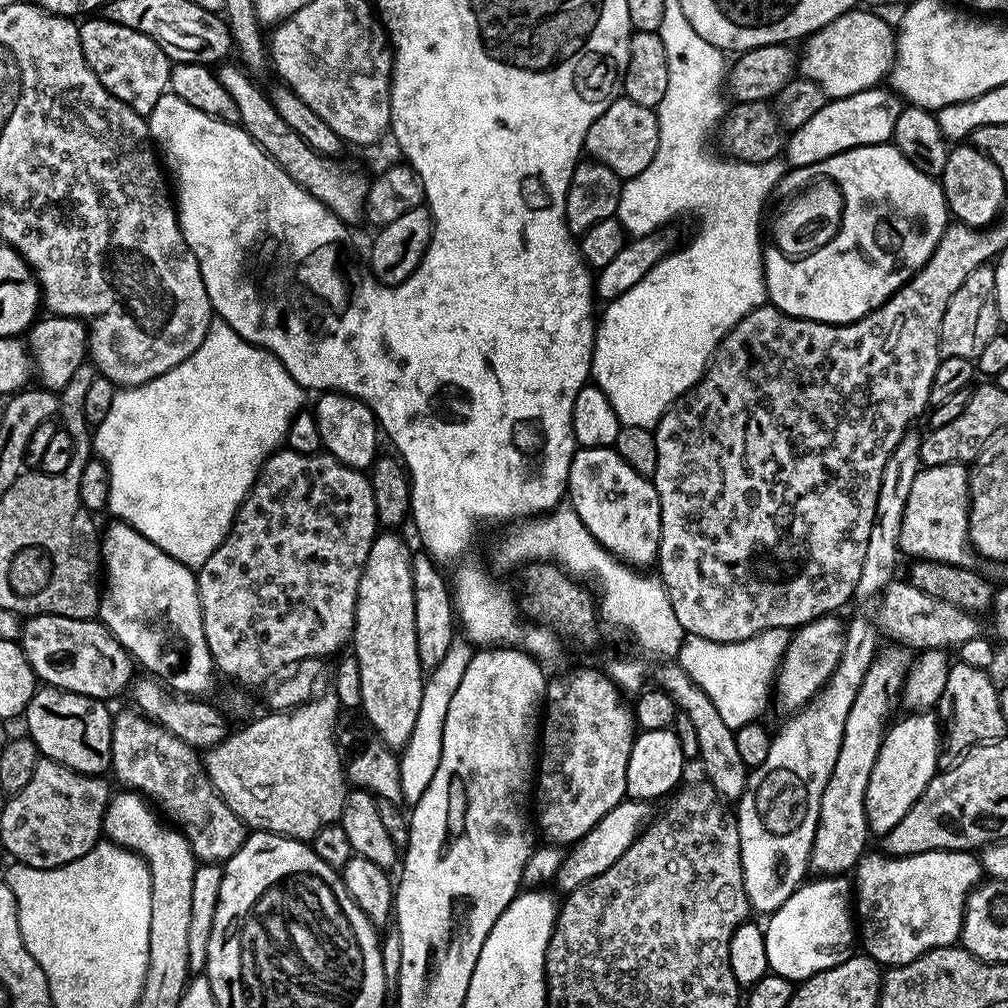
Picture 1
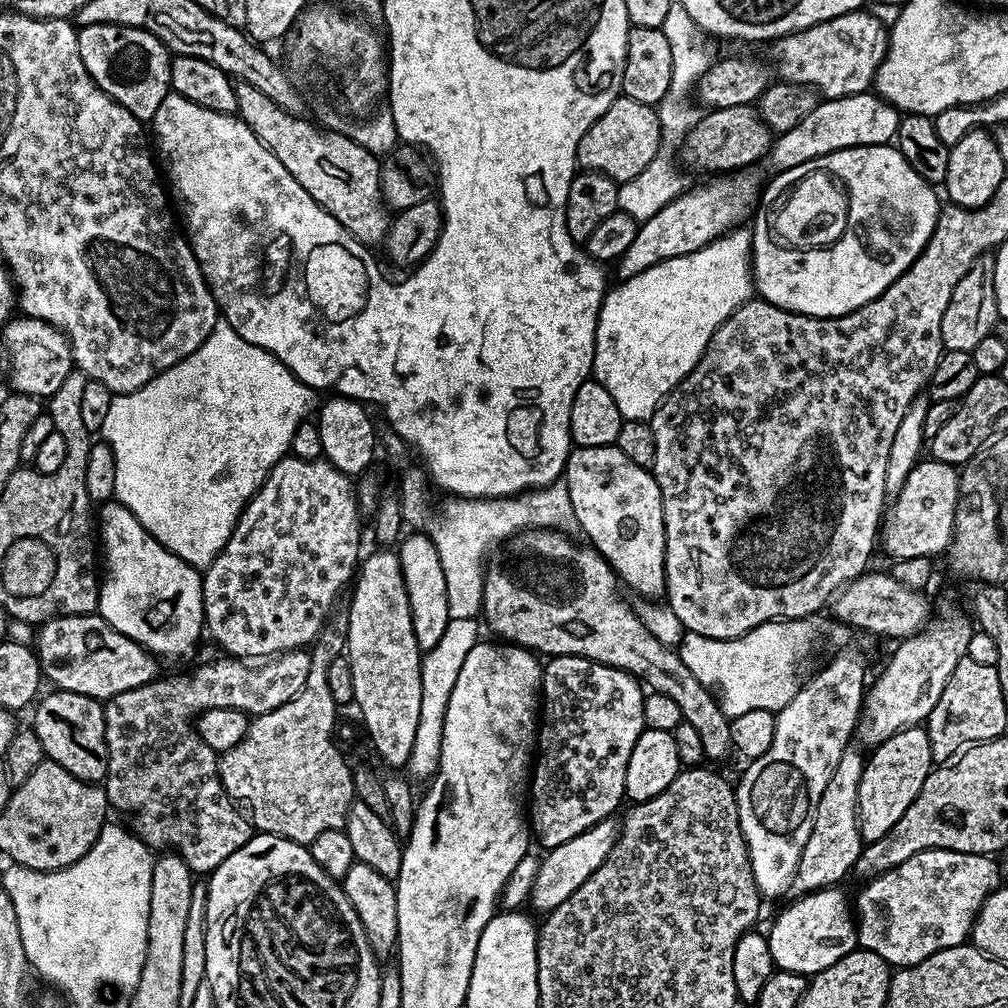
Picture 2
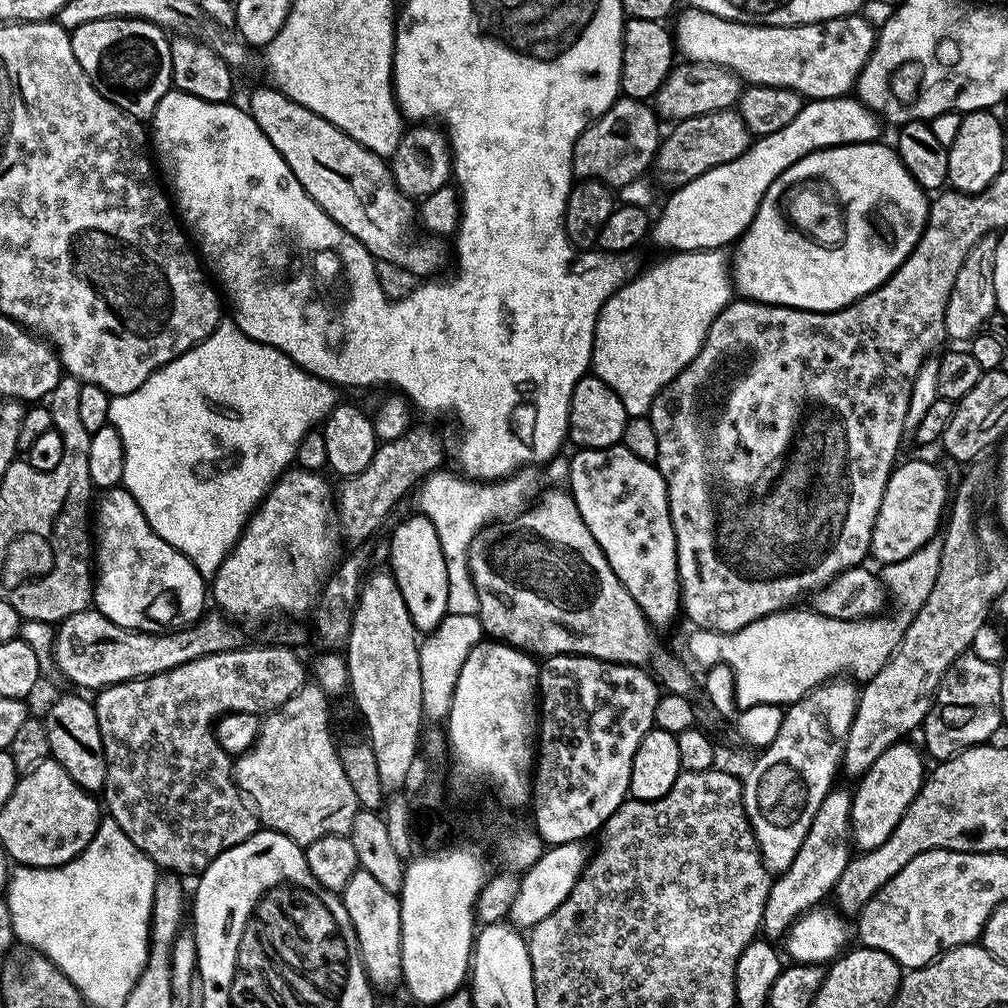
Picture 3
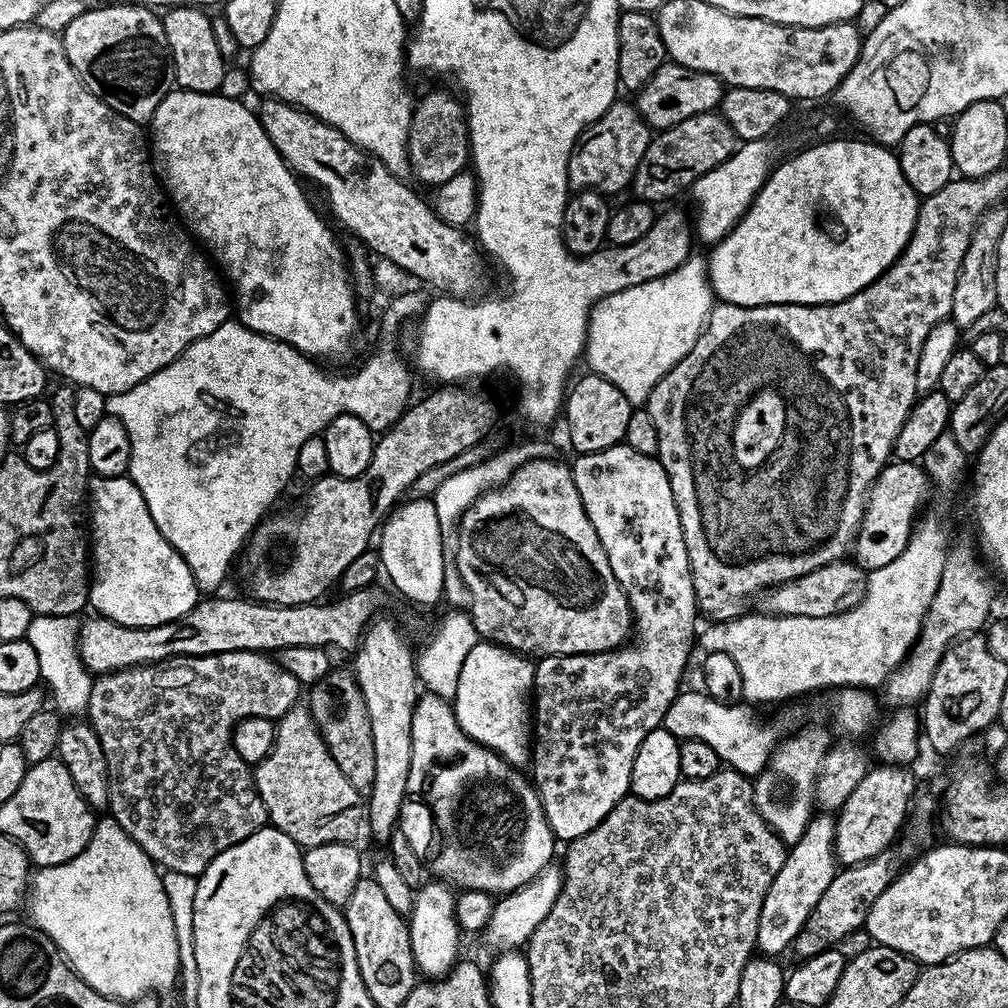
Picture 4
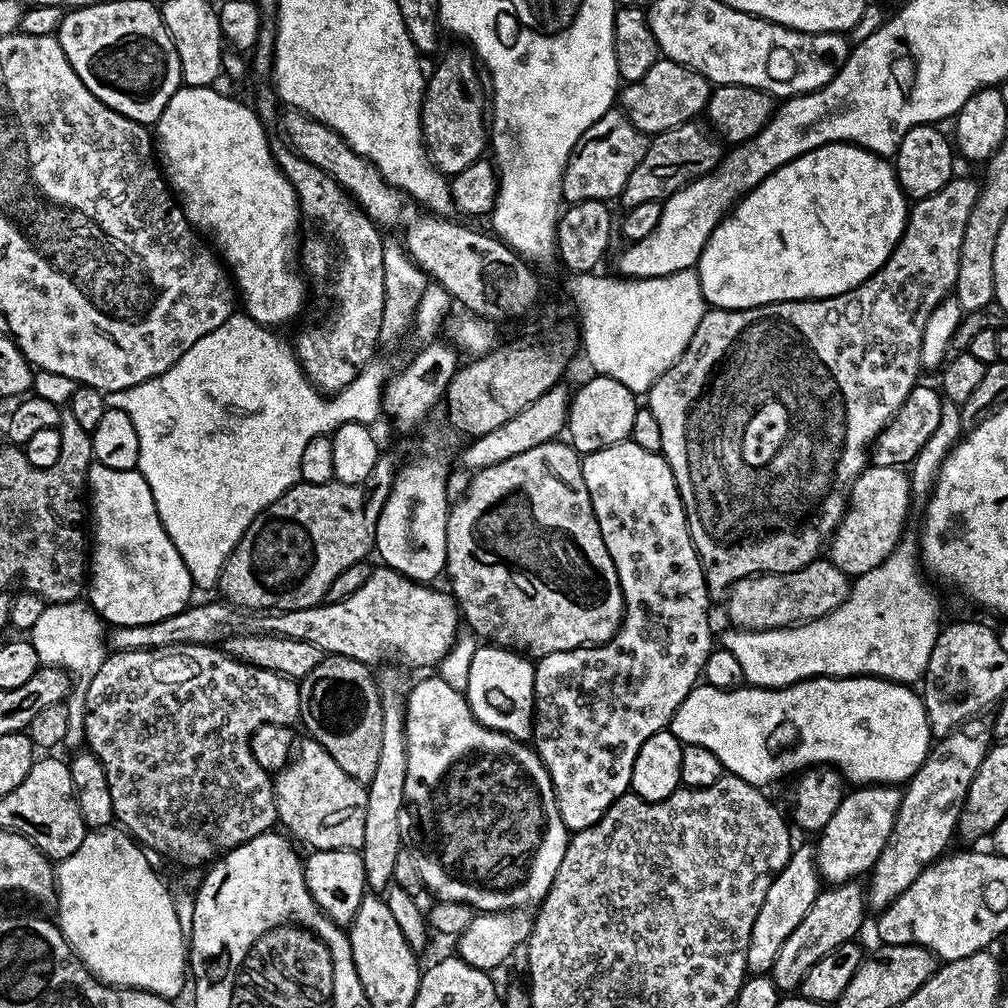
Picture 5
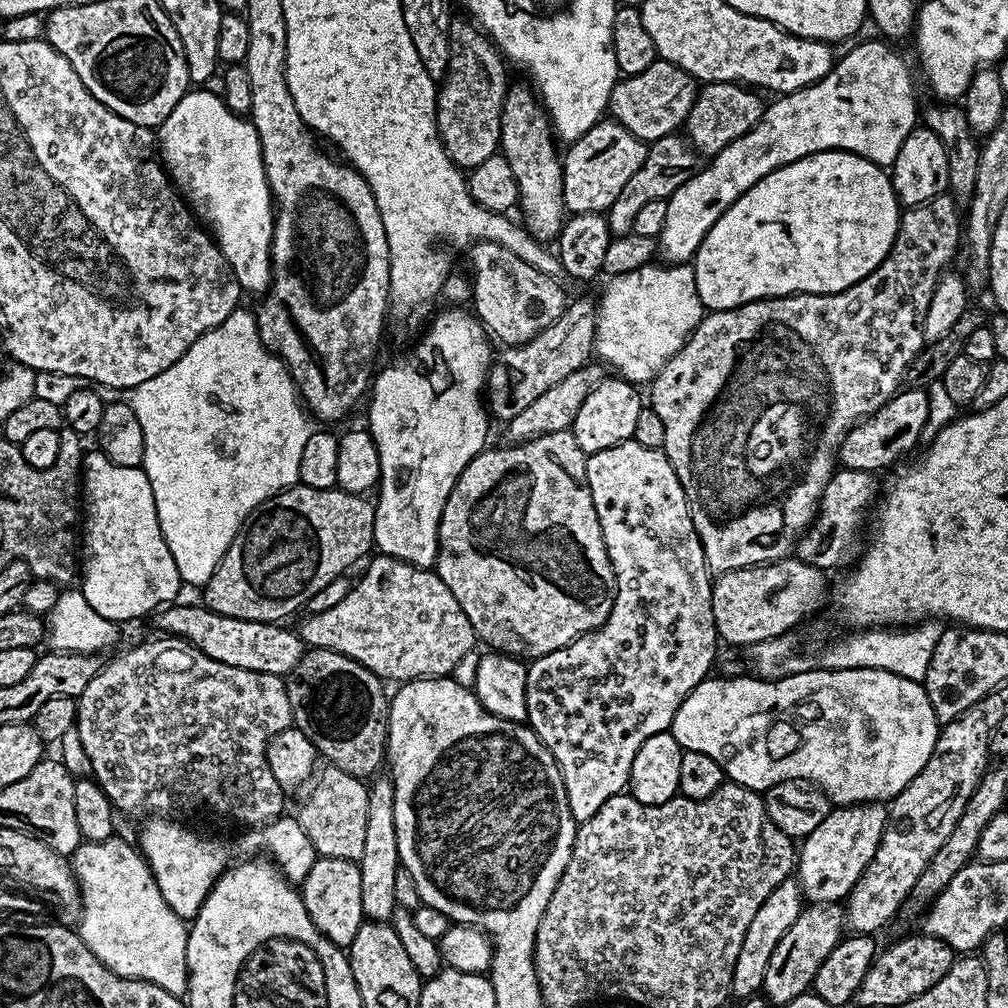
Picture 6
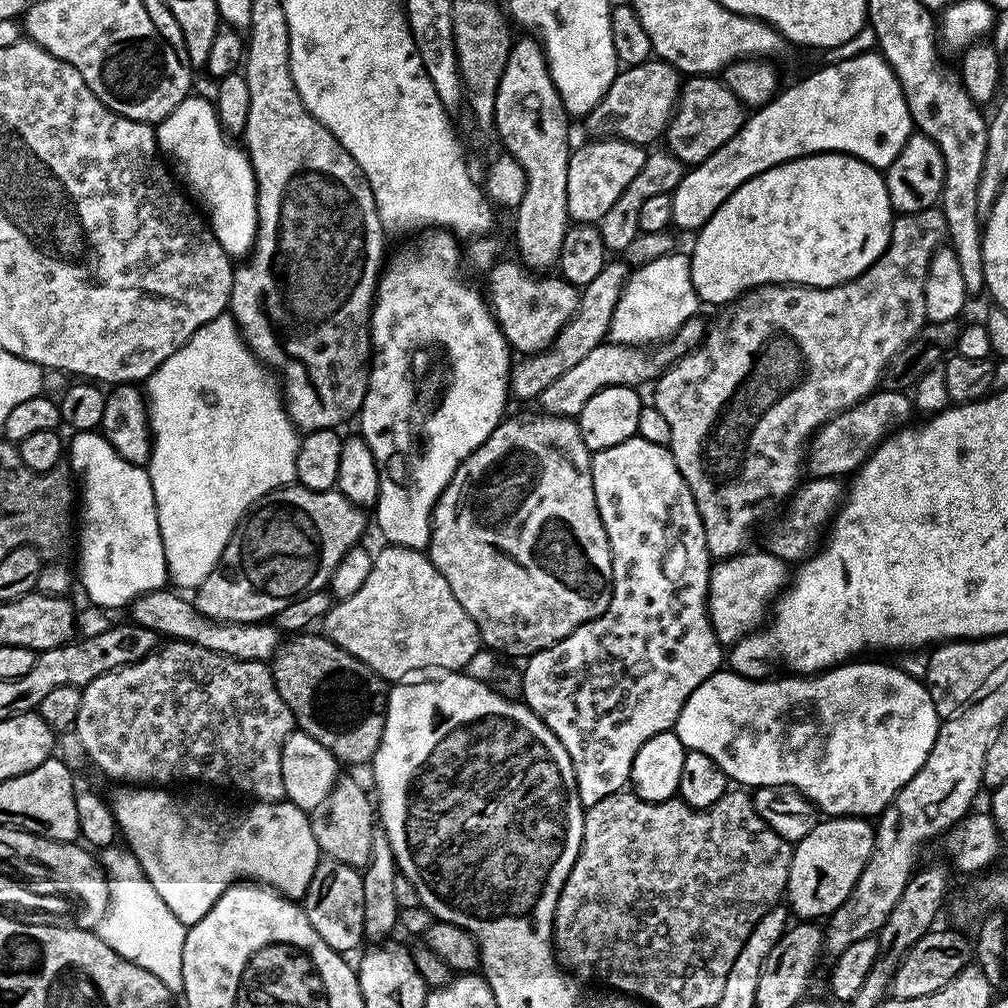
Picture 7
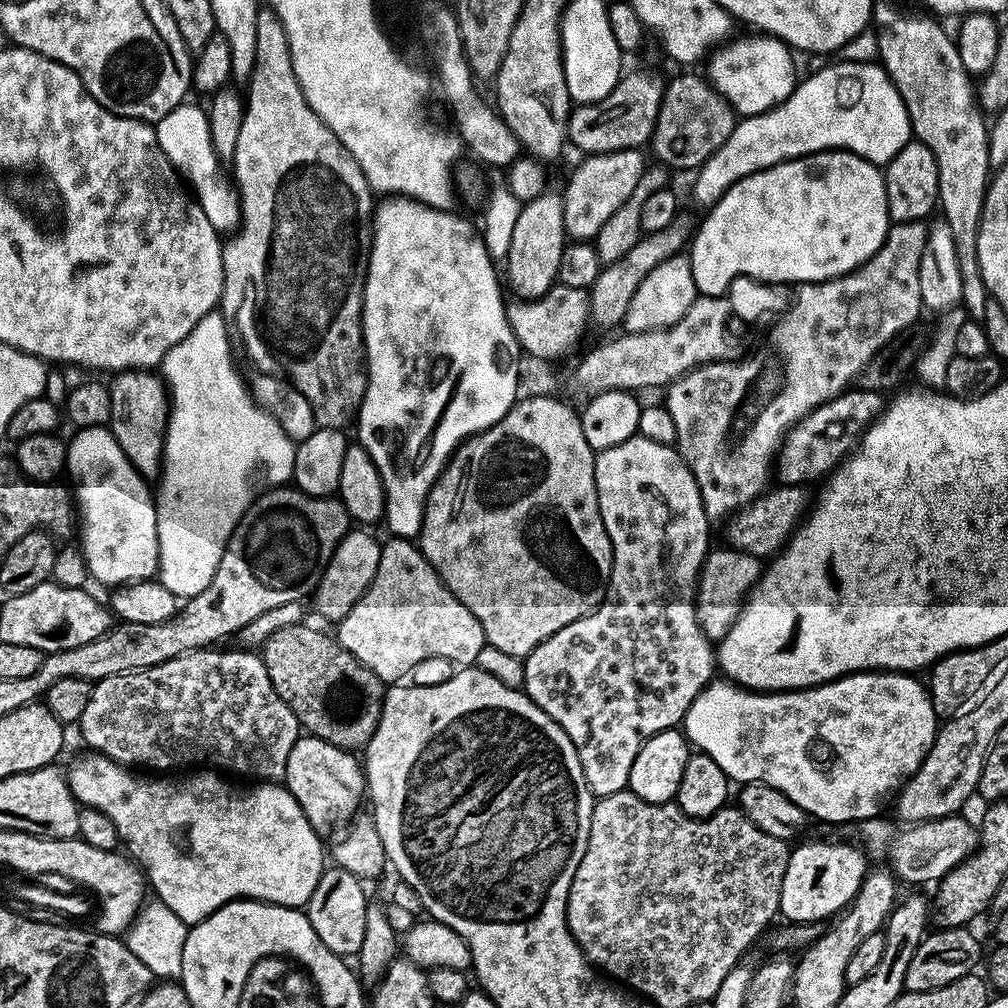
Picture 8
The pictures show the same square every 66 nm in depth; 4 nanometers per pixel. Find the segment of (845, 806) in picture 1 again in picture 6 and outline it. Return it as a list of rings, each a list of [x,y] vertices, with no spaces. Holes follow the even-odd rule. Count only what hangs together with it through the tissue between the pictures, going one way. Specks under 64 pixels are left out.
[[[789,878],[780,883],[758,906],[758,914],[750,922],[750,927],[746,929],[746,938],[742,938],[742,950],[738,950],[738,962],[734,962],[734,978],[732,979],[731,995],[736,998],[747,998],[755,996],[761,991],[763,978],[766,973],[766,966],[769,965],[770,954],[774,951],[774,946],[781,941],[786,930],[794,926],[794,918],[798,918],[800,909],[805,907],[806,901],[800,891],[800,885],[795,879]]]

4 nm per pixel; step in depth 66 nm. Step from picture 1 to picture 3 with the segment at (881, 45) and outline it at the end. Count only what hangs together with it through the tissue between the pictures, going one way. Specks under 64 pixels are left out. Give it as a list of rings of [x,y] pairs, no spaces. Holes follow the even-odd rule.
[[[697,8],[683,11],[675,17],[674,44],[685,61],[729,68],[749,85],[789,88],[808,100],[847,97],[876,44],[877,29],[860,14],[820,24],[744,24]]]

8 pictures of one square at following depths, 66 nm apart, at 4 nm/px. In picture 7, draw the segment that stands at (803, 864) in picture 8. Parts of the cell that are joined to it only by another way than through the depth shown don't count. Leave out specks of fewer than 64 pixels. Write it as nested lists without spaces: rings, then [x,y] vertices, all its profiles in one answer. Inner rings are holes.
[[[858,816],[821,819],[806,838],[795,841],[786,889],[787,907],[804,922],[831,916],[846,902],[850,890],[854,890],[875,846],[876,829],[867,819]]]

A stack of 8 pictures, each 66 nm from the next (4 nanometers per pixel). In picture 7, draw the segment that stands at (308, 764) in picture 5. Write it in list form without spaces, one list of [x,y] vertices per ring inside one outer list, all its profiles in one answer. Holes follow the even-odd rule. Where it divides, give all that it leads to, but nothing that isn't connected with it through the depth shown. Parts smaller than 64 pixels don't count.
[[[342,780],[333,787],[323,801],[324,812],[317,811],[315,813],[317,816],[311,817],[312,829],[321,853],[327,859],[337,860],[360,870],[368,863],[372,838],[376,832],[374,804],[373,801],[372,804],[368,801],[367,794],[354,781]]]

